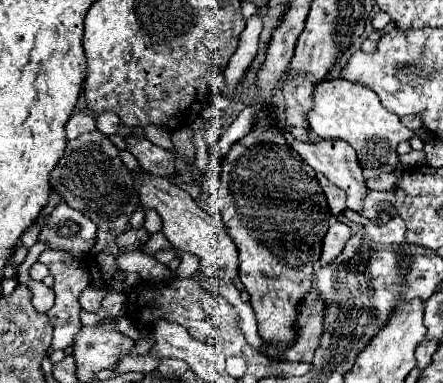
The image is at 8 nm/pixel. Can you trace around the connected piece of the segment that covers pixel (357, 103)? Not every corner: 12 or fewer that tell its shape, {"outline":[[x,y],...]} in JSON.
{"outline":[[315,88],[309,124],[355,148],[361,168],[399,166],[413,136],[373,90]]}

